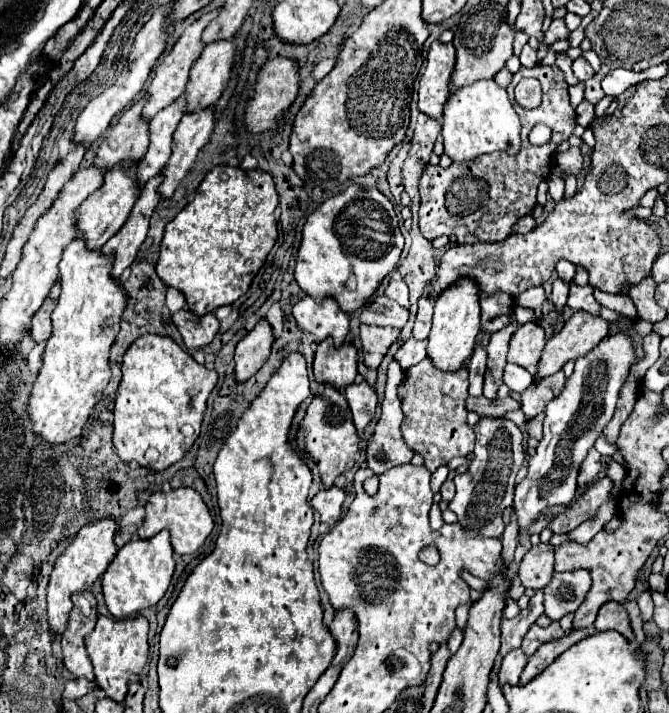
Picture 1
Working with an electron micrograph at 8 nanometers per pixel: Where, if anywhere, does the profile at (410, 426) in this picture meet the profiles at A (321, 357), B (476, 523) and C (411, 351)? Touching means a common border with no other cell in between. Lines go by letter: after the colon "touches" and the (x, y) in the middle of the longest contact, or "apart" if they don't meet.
A: apart
B: touches (474, 440)
C: touches (415, 364)

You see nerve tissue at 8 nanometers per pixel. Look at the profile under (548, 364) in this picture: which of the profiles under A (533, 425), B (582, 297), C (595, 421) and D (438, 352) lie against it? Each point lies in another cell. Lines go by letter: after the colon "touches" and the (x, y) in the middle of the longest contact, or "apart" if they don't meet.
A: apart
B: touches (583, 310)
C: touches (591, 348)
D: apart

